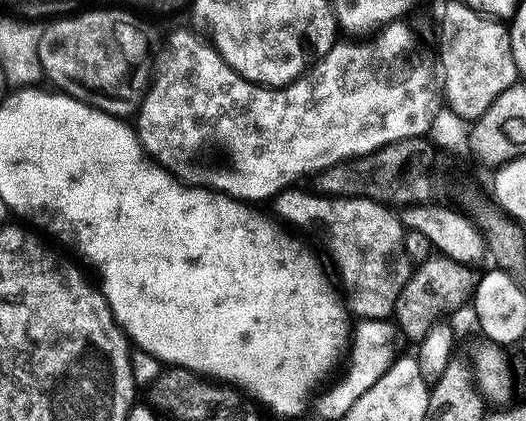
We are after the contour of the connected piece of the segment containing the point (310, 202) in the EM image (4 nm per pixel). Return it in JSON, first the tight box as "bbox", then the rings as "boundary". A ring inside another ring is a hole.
{"bbox":[274,188,410,320],"boundary":[[[289,188],[280,191],[274,199],[276,214],[293,222],[300,230],[313,230],[328,238],[328,250],[332,258],[344,269],[344,290],[348,293],[346,306],[360,320],[388,320],[393,317],[396,301],[402,288],[408,283],[410,263],[404,255],[406,227],[399,217],[382,202],[370,200],[367,196],[325,196],[311,194],[308,190]]]}

